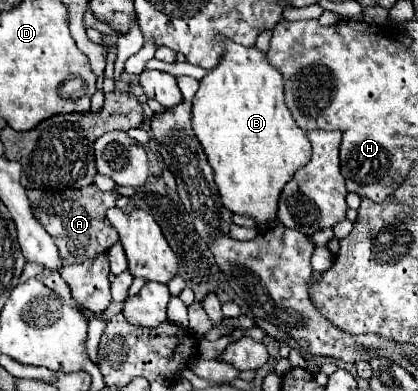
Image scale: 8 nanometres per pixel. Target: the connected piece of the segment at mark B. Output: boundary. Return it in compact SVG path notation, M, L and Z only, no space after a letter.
M231 40L221 42L225 46L225 56L219 66L199 82L199 90L193 98L193 130L213 168L223 206L229 212L249 216L255 220L255 224L263 226L277 218L277 204L283 186L311 160L311 142L295 124L291 112L287 112L283 100L283 78L279 72L275 72L275 68L271 68L271 64L267 64L267 56L255 46L243 48Z

